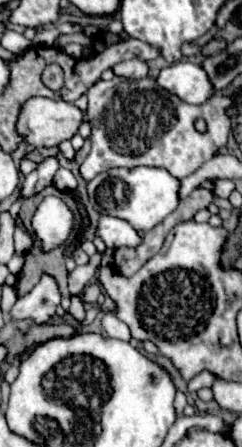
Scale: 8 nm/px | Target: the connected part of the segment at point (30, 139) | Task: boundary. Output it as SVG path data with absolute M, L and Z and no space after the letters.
M34 96L22 104L16 130L26 138L26 144L42 148L70 140L78 132L80 122L82 112L74 104Z

